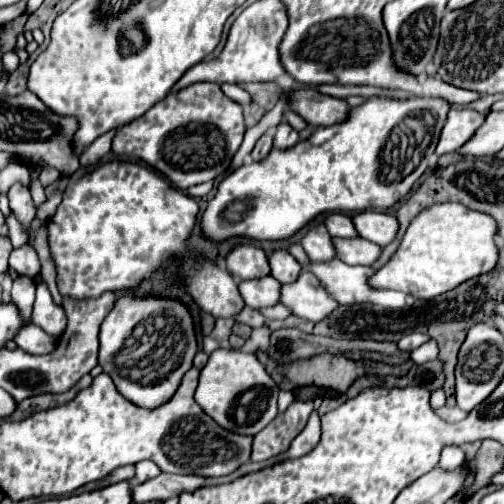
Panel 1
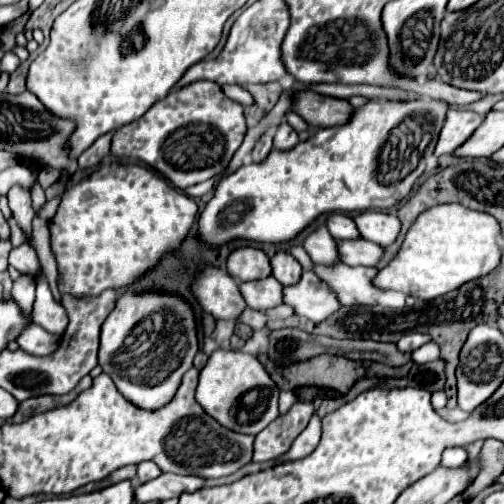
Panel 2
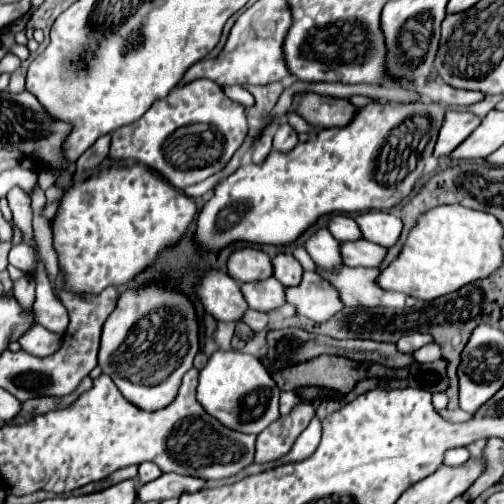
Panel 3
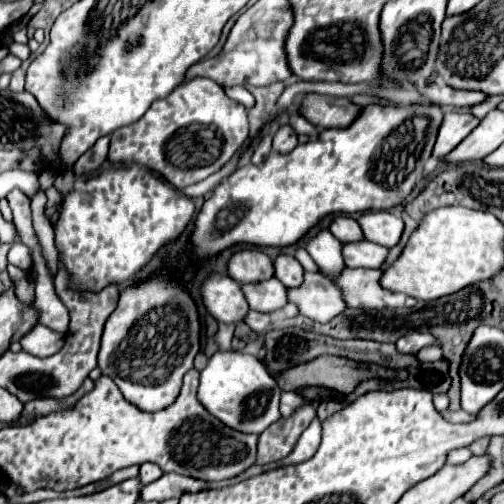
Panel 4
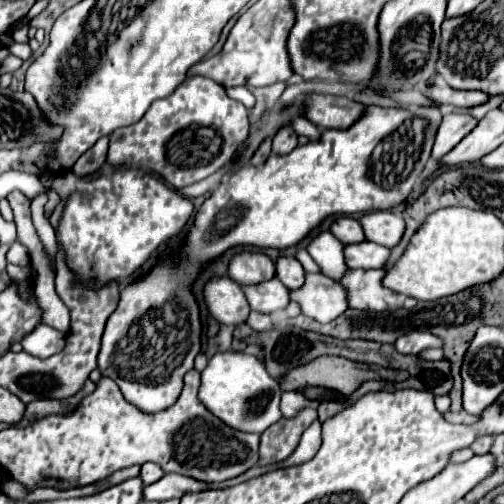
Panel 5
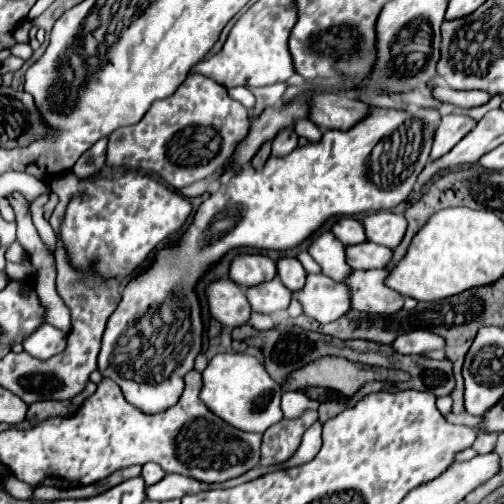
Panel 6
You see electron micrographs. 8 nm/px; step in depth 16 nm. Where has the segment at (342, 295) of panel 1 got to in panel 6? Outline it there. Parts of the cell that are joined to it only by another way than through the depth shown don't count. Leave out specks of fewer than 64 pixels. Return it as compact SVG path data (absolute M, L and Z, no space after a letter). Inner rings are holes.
M352 270L342 282L350 290L350 306L368 314L398 312L402 302L384 284L384 276L388 276L388 270ZM390 298L396 298L396 302L390 302Z

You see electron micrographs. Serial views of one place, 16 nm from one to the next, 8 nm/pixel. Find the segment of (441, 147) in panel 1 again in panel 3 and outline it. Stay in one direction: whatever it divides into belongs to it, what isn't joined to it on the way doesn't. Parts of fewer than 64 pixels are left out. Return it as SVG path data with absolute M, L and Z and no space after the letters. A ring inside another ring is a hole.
M450 110L446 114L444 126L440 130L436 148L434 148L434 156L440 158L444 154L454 152L464 138L468 138L476 126L482 122L480 116L476 116L474 112L464 112L464 110Z

